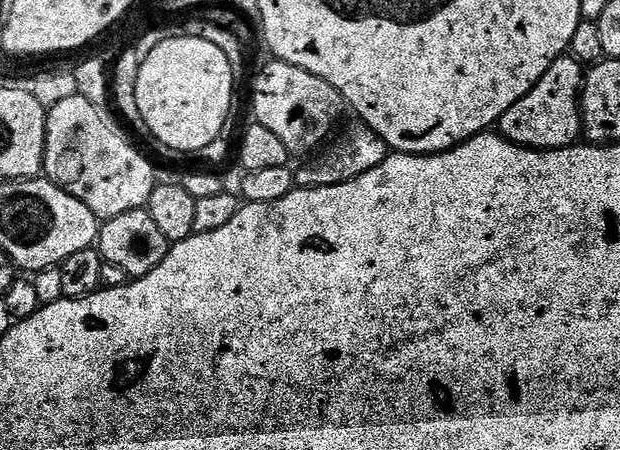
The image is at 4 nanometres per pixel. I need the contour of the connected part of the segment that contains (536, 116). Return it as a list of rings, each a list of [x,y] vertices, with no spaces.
[[[564,55],[554,61],[545,71],[545,75],[520,101],[513,103],[509,111],[498,121],[497,129],[504,141],[511,141],[514,145],[524,145],[526,149],[564,149],[567,145],[574,145],[581,137],[581,110],[579,98],[583,89],[585,76],[584,66],[579,66],[571,58],[571,55]]]

